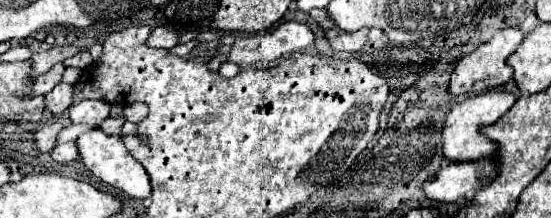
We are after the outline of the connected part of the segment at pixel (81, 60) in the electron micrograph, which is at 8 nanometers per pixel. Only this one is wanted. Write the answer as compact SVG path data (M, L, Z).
M81 51L79 55L75 55L75 57L71 57L71 59L65 59L63 63L65 63L67 67L79 67L79 69L85 69L85 67L89 67L89 65L93 63L93 59L91 59L89 51Z

